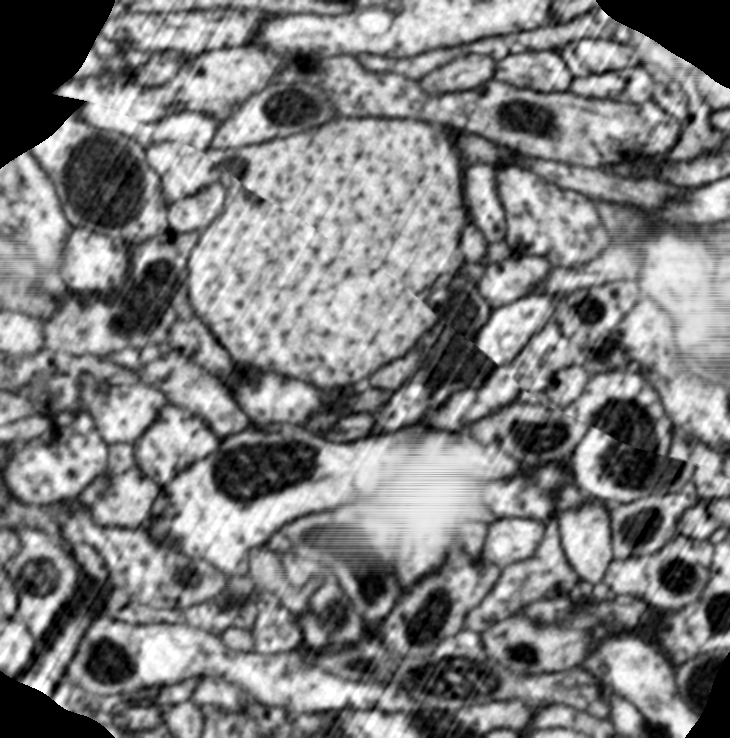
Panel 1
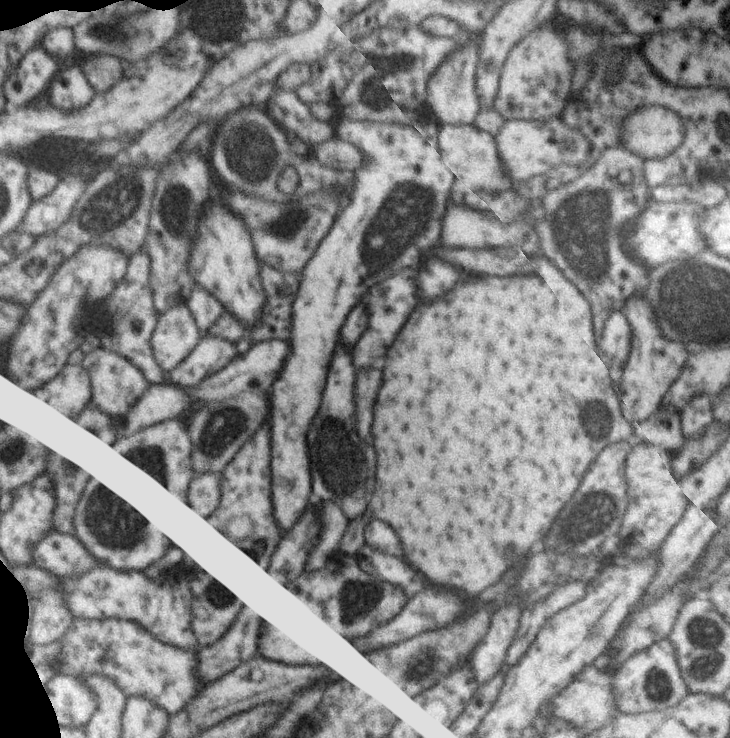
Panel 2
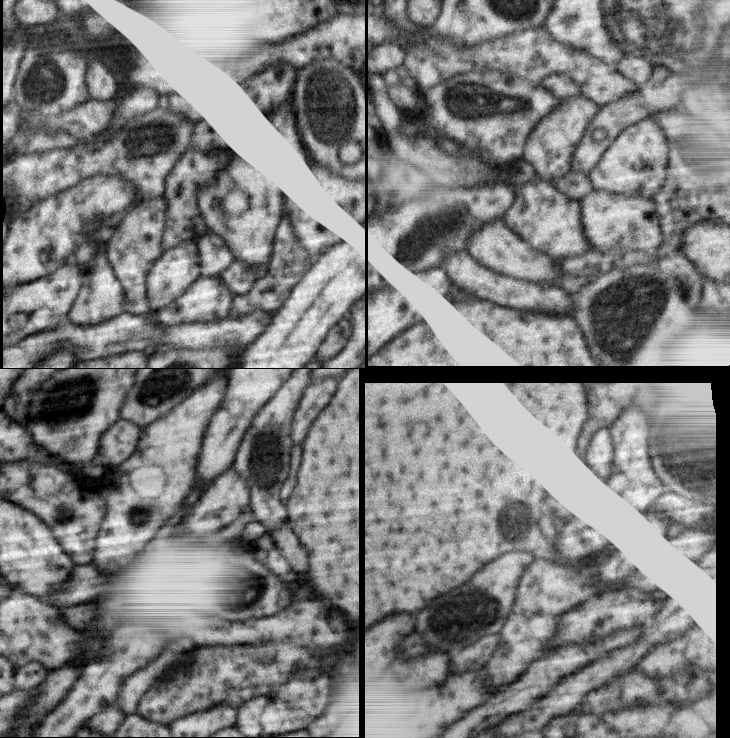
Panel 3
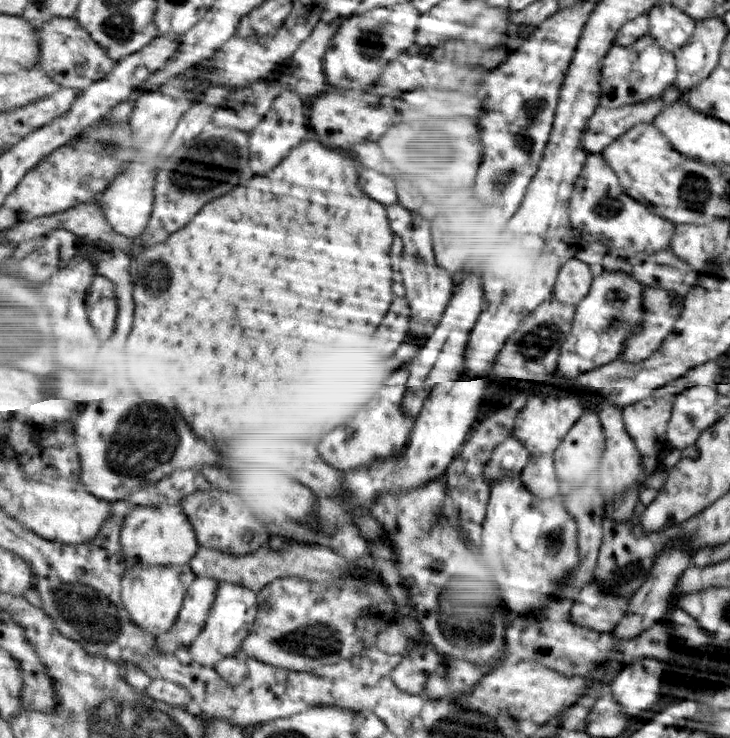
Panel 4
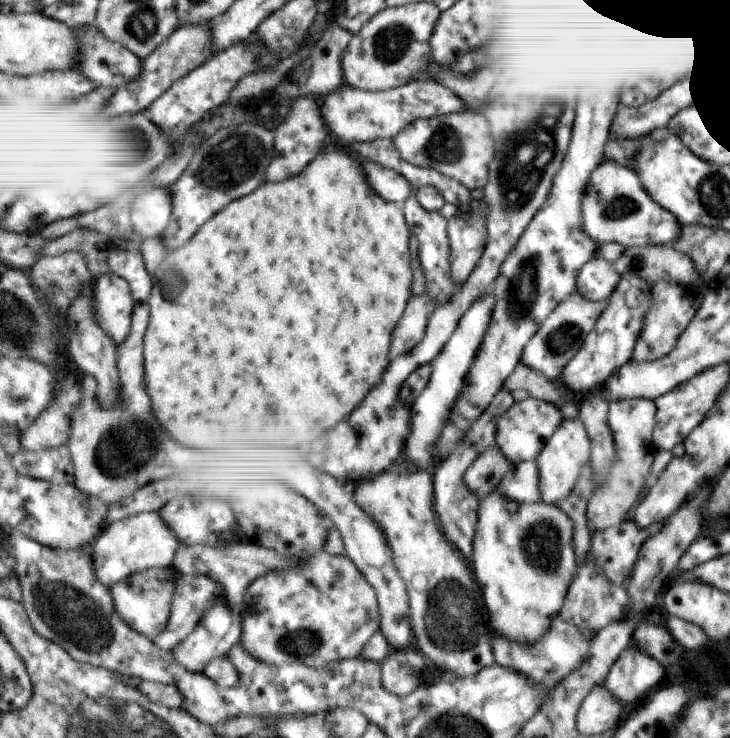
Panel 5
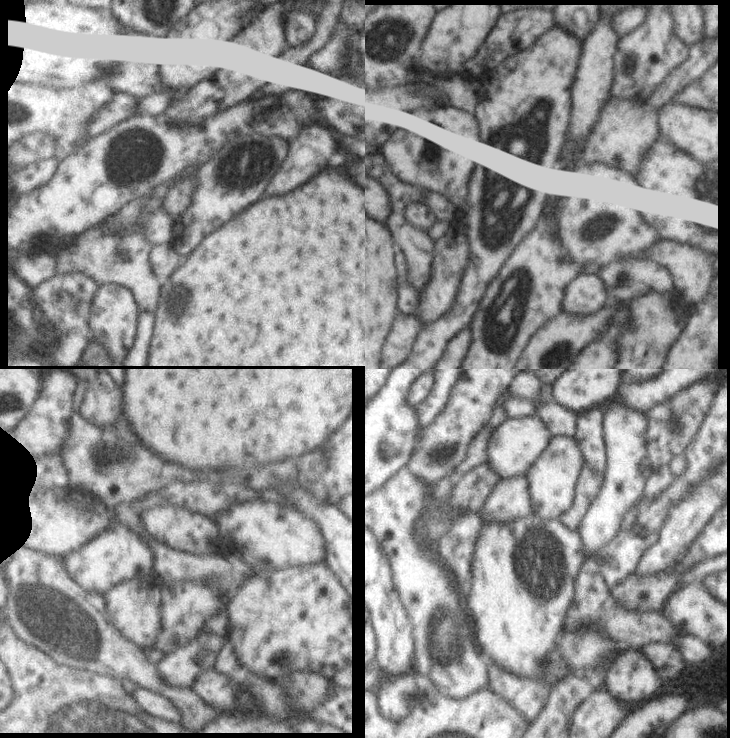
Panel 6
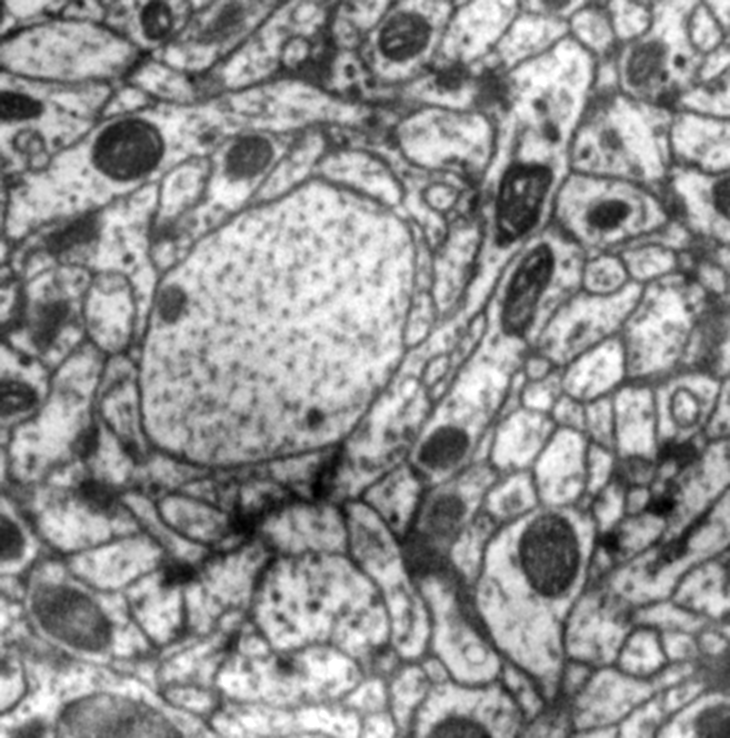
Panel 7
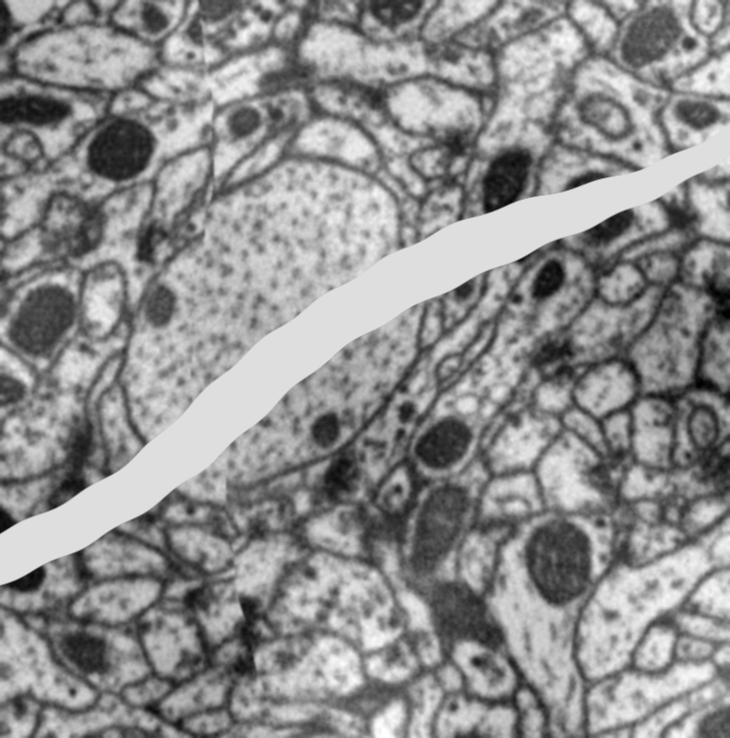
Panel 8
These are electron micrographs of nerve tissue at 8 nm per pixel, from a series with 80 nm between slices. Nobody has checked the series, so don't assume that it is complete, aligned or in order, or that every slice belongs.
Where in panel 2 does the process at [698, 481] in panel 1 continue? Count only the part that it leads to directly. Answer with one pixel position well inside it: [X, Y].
[65, 555]

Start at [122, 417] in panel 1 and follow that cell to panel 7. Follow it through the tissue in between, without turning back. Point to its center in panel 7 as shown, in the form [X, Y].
[111, 568]

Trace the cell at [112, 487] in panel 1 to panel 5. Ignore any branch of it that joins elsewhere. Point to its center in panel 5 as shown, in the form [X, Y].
[221, 628]

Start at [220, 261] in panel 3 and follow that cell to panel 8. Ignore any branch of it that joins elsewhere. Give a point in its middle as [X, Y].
[508, 499]

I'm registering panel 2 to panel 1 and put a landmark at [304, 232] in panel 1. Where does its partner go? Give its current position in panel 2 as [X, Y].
[536, 420]

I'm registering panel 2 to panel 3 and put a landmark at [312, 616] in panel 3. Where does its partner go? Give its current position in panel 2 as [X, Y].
[433, 601]

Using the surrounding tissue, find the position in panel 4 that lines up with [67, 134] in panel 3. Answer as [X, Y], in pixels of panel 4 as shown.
[703, 570]

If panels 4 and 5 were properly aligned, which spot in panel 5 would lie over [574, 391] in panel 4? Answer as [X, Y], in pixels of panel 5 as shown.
[558, 392]

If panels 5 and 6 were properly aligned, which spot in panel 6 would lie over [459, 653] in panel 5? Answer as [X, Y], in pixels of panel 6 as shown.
[451, 670]

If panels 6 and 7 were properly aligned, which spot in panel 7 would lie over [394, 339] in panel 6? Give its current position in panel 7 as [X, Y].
[410, 320]

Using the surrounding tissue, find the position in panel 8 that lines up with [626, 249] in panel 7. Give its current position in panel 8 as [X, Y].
[636, 255]

